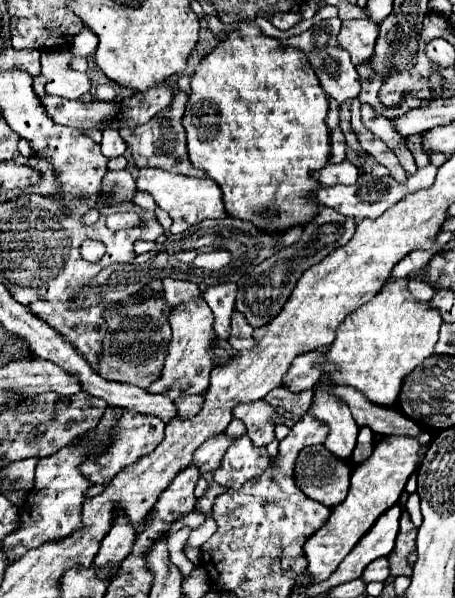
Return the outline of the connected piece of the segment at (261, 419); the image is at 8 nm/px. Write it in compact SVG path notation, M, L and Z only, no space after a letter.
M256 400L252 404L234 406L232 416L244 422L246 434L250 436L254 446L268 446L274 440L274 422L272 422L272 418L278 416L278 414L268 402Z

